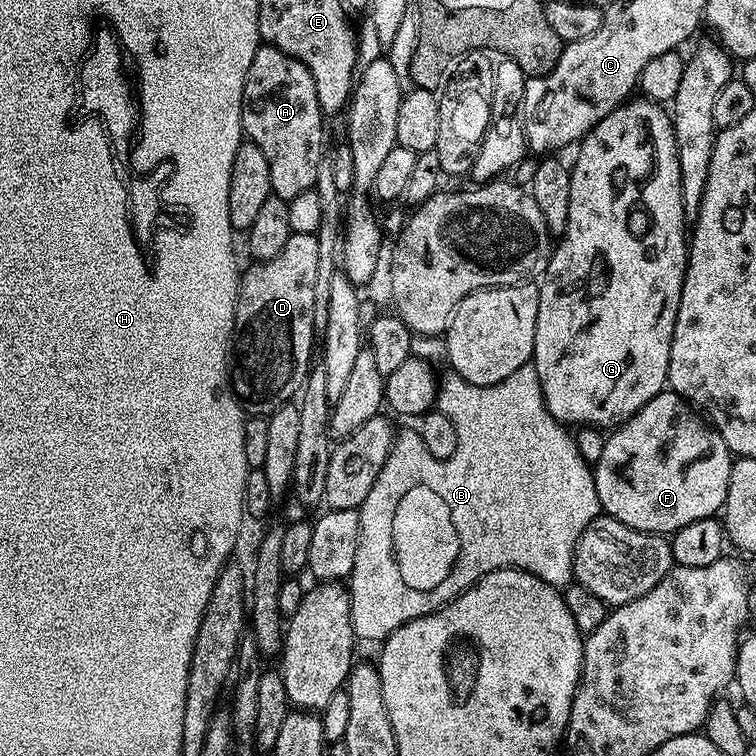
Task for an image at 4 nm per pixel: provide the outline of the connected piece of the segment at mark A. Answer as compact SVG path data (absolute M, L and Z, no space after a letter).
M261 43L246 74L242 126L244 136L266 154L270 162L272 195L290 201L316 187L324 156L324 123L326 117L318 106L314 78L298 58L290 58L273 44Z

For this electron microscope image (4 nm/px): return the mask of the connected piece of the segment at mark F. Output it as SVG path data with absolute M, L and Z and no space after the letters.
M671 390L660 392L654 398L650 398L650 402L646 402L646 406L642 406L642 410L638 410L636 416L631 416L623 426L617 427L604 441L602 458L594 465L596 493L600 499L603 515L624 523L625 526L634 529L634 531L653 534L675 534L679 528L686 526L690 522L713 519L723 509L726 486L730 486L730 470L732 469L733 459L734 457L729 452L726 442L699 411L694 410L692 405L683 400L677 392Z

